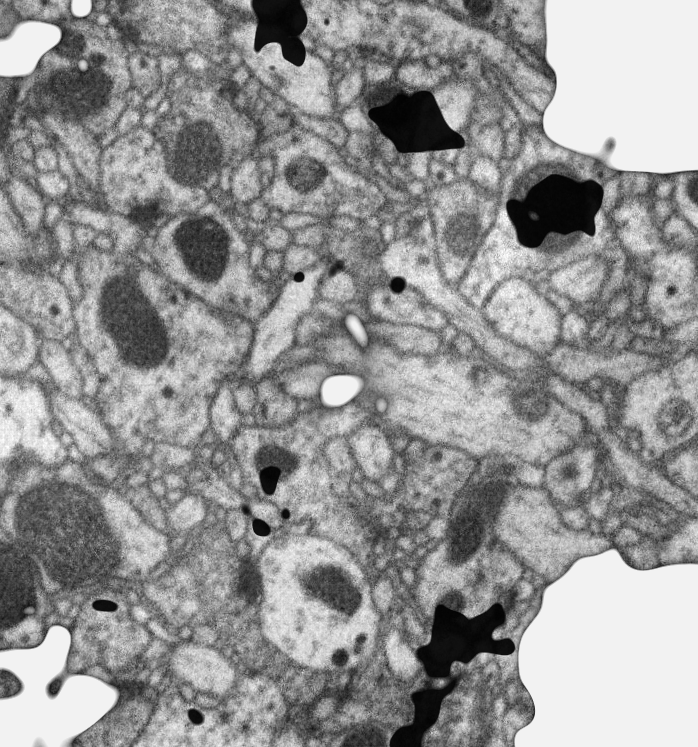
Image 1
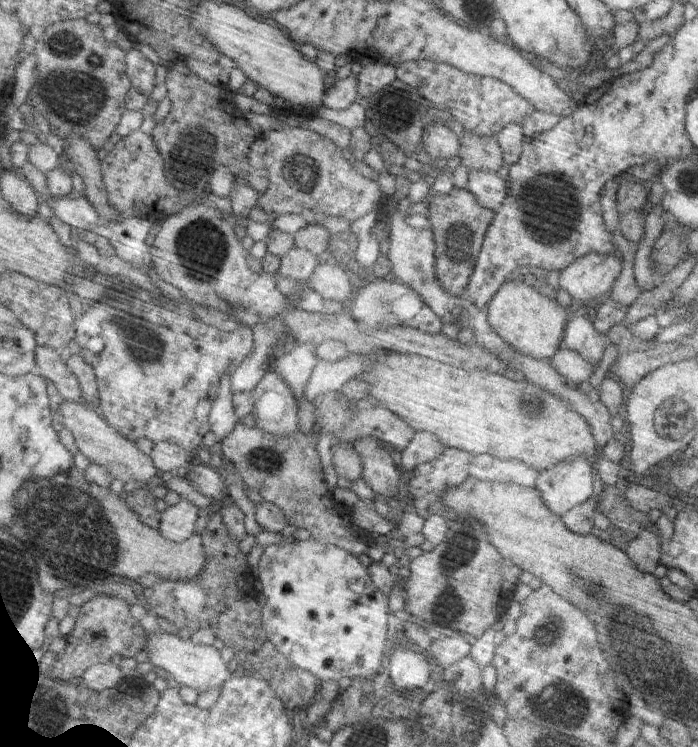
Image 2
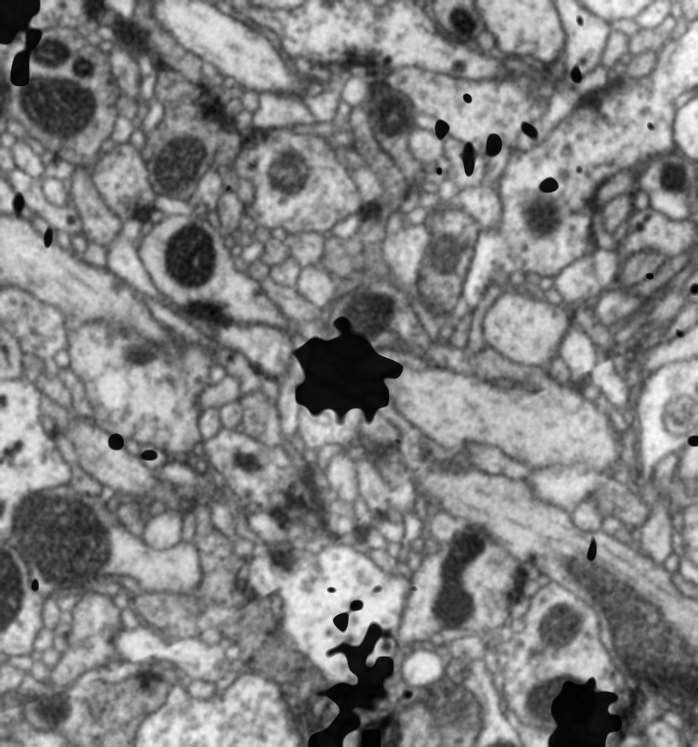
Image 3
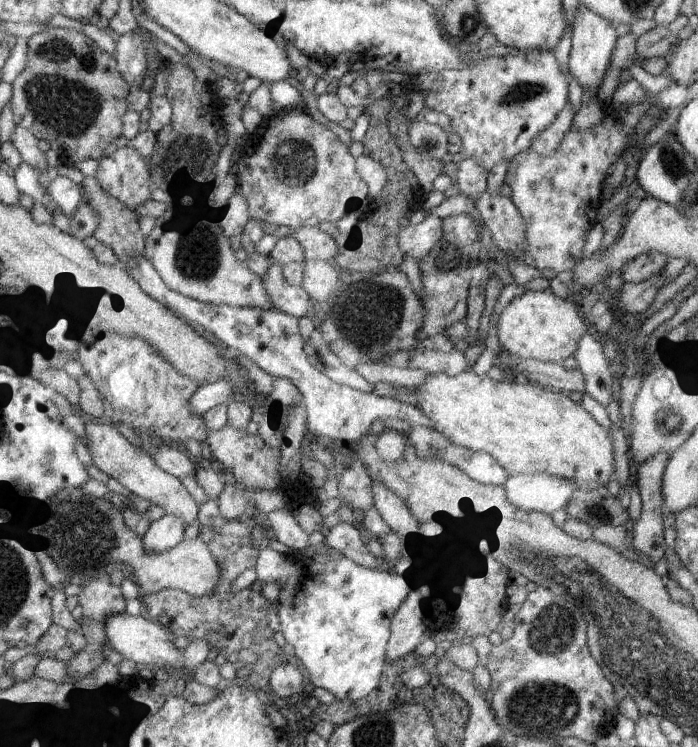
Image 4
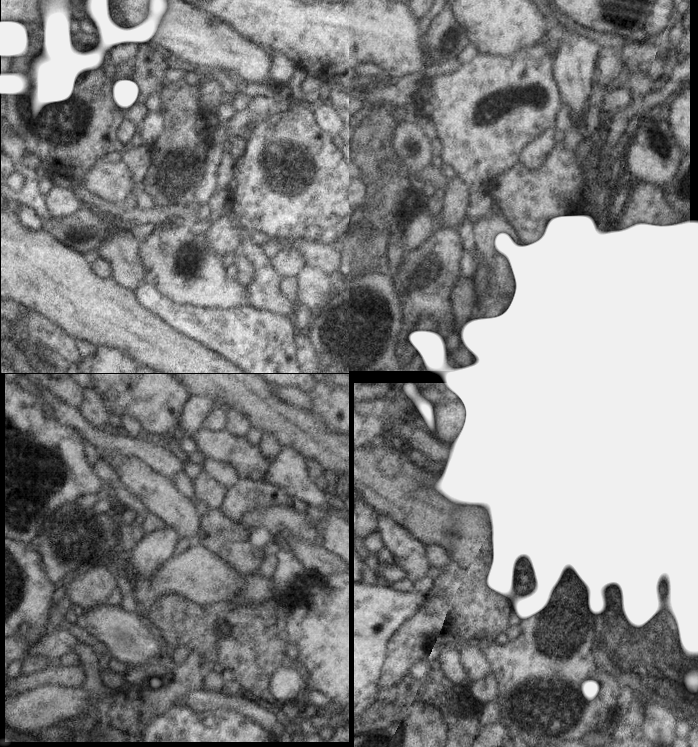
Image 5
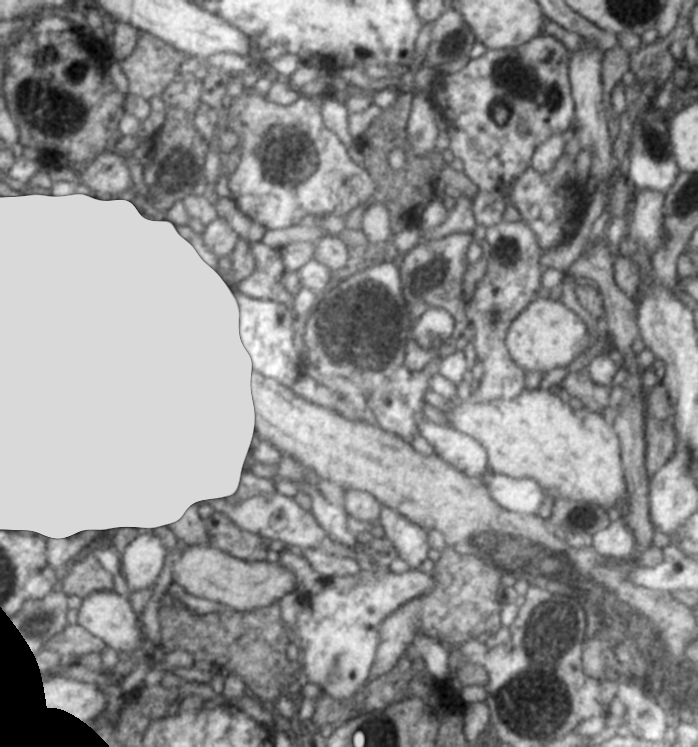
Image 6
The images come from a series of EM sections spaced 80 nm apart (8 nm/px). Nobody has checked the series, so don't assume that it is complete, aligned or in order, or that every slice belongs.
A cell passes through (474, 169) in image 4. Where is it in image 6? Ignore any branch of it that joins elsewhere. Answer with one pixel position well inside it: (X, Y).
(461, 220)

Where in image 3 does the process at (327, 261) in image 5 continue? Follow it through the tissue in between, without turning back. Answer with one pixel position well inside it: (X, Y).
(307, 248)

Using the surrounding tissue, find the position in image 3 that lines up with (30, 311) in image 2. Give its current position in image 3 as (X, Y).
(21, 316)

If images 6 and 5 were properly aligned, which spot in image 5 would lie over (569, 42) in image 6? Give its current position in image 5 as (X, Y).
(557, 48)

